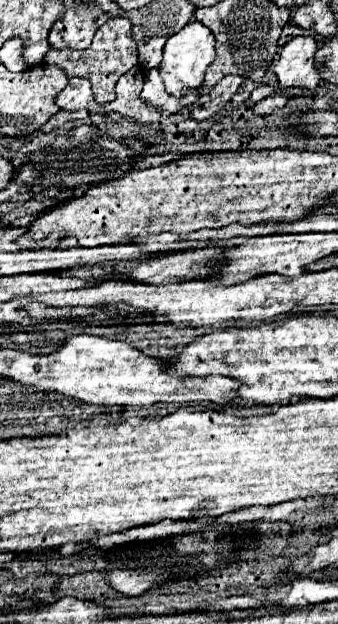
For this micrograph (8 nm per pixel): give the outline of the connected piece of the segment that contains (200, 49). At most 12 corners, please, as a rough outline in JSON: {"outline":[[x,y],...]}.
{"outline":[[189,22],[167,38],[157,70],[179,98],[215,60],[213,32]]}

